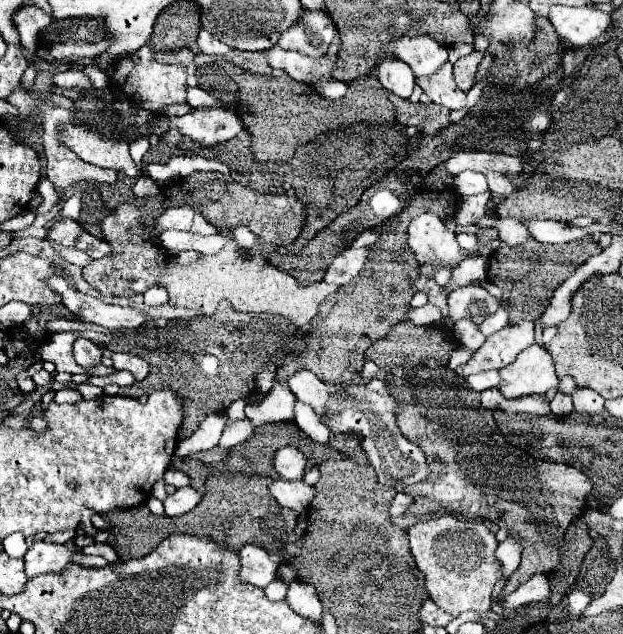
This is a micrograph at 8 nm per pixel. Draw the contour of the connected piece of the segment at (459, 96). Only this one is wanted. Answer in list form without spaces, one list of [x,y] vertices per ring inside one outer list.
[[[446,62],[442,68],[426,78],[416,78],[416,84],[432,98],[432,102],[446,106],[448,110],[466,108],[466,92],[460,90],[452,78],[452,64]]]

